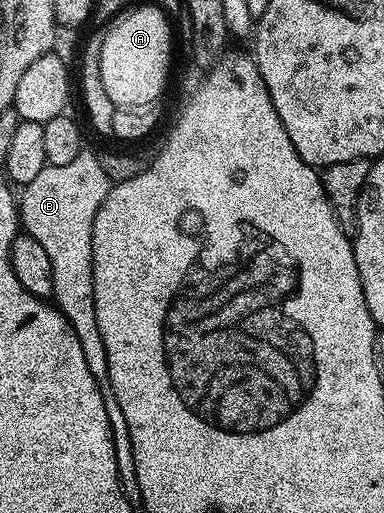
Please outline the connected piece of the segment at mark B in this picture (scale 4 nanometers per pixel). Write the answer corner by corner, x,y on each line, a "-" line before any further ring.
85,150
66,166
48,164
37,174
34,182
23,185
18,196
18,213
24,223
23,231
33,236
46,249
50,257
50,270
54,274
52,296
60,313
68,320
68,325
78,334
82,354
86,354
86,366
102,390
102,402
106,402
106,418
110,418
110,430
114,438
114,454
124,456
132,448
124,448
124,436
130,436
126,430
126,418
114,390
110,386
110,374
106,362
106,346
102,342
102,330
98,330
98,314
94,310
94,278
92,277
92,231
98,206
106,198
110,187
105,171
99,166
99,158

